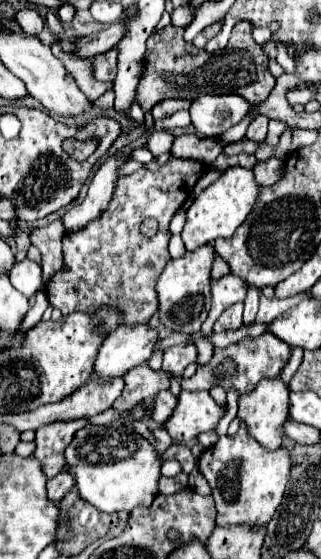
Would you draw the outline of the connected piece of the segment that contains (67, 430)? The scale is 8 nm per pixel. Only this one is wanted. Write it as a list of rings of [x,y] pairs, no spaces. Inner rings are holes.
[[[69,420],[39,428],[39,432],[35,434],[35,450],[31,456],[39,460],[47,478],[53,478],[63,470],[63,450],[71,442],[71,436],[83,426],[87,426],[87,420]]]

